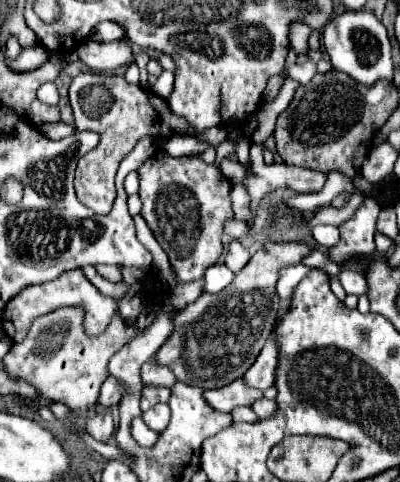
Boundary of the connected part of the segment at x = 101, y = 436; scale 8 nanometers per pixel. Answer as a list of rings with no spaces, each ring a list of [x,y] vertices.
[[[97,412],[95,418],[89,418],[85,424],[87,432],[97,440],[97,442],[111,442],[115,434],[115,424],[109,412]]]

